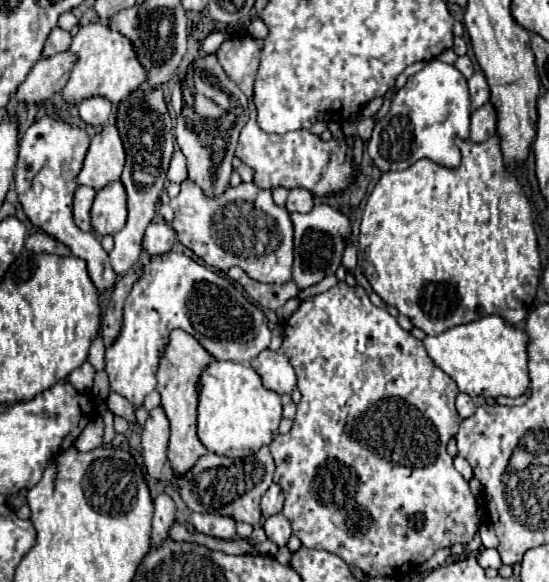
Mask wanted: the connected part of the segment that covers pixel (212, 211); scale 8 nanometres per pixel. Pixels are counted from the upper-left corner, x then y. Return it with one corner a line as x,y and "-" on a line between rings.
186,179
178,197
170,199
170,207
176,213
172,229
176,231
180,243
204,259
206,265
224,273
238,265
250,279
262,283
286,283
292,277
292,221
288,219
288,211
272,201
270,189
260,189
254,183
240,183
238,187
228,185
218,197
208,197
196,183

